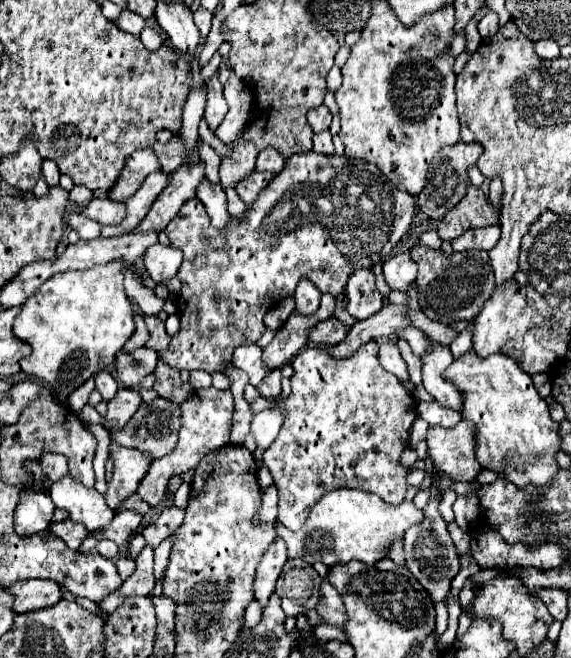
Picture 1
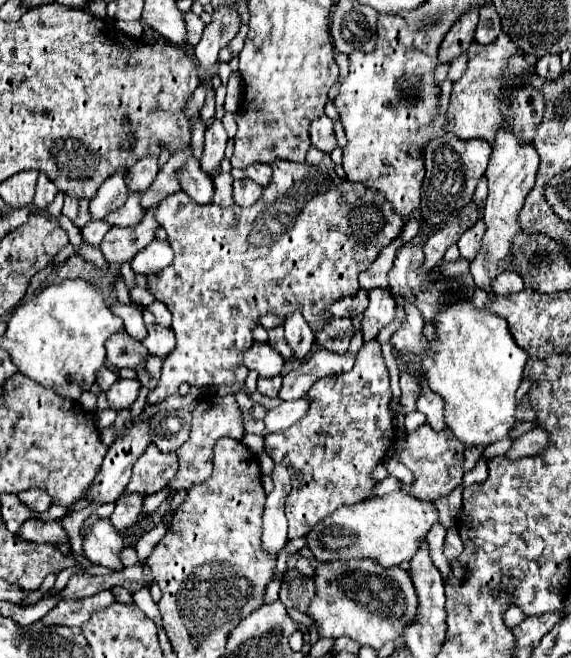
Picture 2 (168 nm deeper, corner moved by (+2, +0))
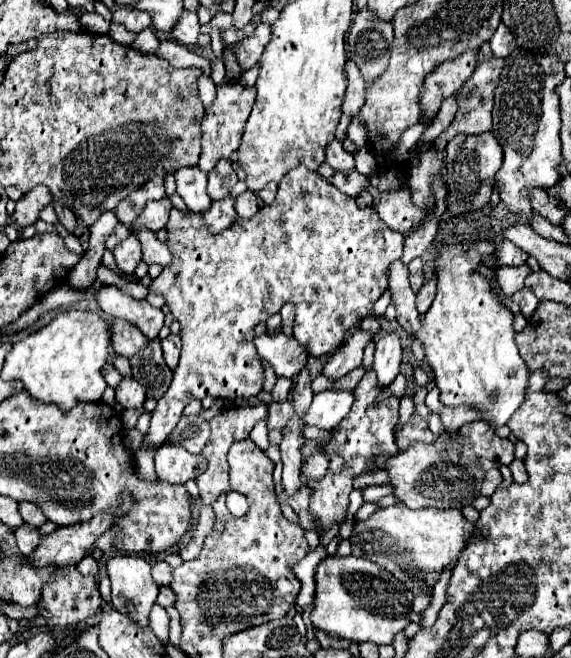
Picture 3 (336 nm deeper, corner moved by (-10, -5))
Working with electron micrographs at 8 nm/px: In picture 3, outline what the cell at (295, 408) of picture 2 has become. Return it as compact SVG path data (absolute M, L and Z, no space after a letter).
M348 390L318 392L314 394L314 400L310 404L310 410L304 416L304 422L308 426L332 430L350 412L352 402L354 402L354 392L348 392Z

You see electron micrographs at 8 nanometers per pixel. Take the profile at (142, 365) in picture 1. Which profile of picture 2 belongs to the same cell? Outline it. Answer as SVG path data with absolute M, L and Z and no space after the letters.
M122 329L116 335L112 335L112 339L108 339L106 345L106 355L108 355L108 363L116 369L136 369L138 365L146 363L146 359L150 357L148 349L140 343L128 337L128 333Z

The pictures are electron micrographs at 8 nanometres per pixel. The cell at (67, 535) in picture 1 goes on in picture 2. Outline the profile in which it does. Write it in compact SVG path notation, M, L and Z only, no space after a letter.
M28 519L18 533L22 539L32 541L32 543L66 543L66 531L60 521L38 521L38 519Z

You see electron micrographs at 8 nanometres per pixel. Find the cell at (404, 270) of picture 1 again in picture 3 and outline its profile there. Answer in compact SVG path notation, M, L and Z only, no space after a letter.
M384 334L382 338L376 340L372 370L376 372L378 388L388 388L394 382L400 370L400 360L402 360L402 348L400 338L396 334Z

